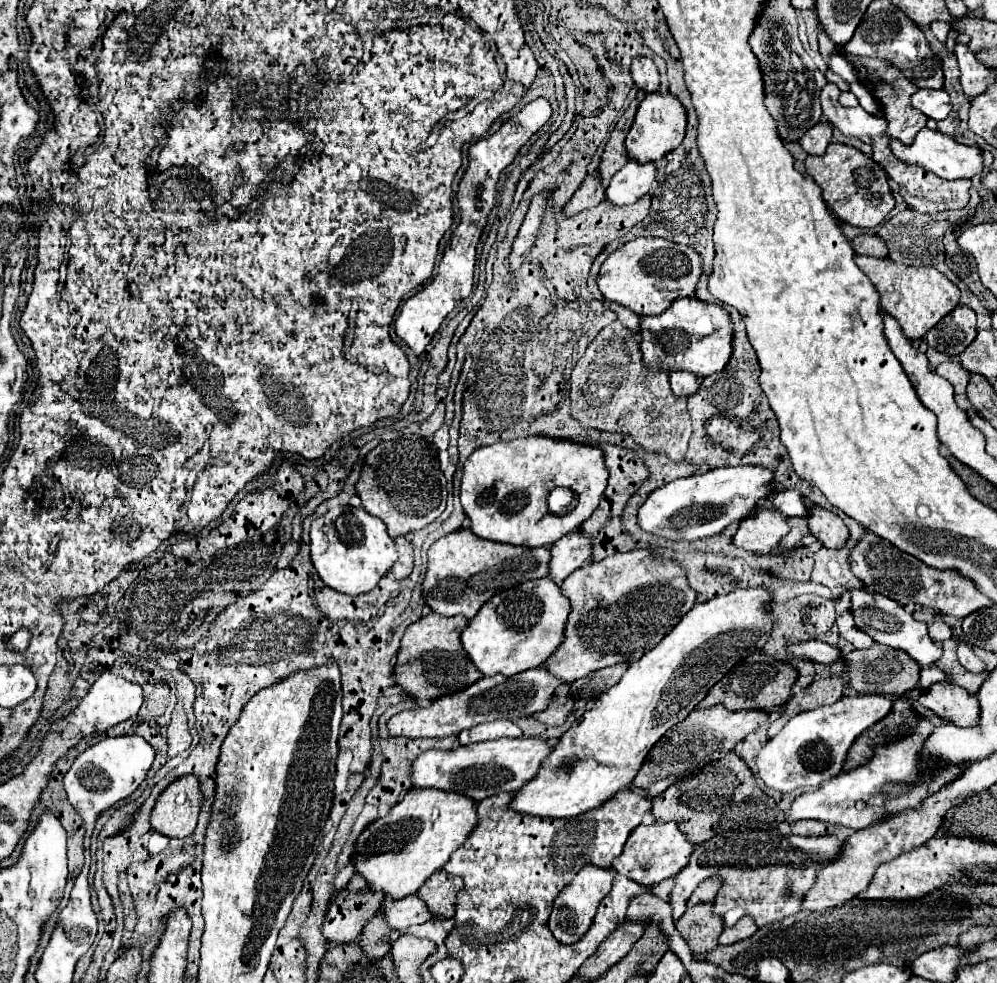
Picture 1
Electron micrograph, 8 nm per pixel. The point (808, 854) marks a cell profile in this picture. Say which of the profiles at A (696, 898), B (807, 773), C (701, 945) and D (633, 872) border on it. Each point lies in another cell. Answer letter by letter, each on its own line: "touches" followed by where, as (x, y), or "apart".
A: touches (697, 886)
B: apart
C: touches (713, 913)
D: touches (686, 864)

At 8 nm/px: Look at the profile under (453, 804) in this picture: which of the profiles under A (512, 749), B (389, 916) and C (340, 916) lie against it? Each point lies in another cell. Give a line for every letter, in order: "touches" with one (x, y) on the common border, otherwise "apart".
A: touches (445, 790)
B: touches (406, 896)
C: touches (366, 886)

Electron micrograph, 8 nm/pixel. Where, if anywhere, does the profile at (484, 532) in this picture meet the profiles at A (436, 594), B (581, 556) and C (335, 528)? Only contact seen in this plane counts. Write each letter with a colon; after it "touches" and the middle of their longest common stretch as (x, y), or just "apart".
A: touches (506, 543)
B: touches (562, 536)
C: apart

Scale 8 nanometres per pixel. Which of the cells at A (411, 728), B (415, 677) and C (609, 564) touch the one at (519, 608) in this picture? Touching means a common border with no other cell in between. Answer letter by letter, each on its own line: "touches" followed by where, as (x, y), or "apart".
A: touches (511, 675)
B: touches (467, 653)
C: touches (563, 625)

